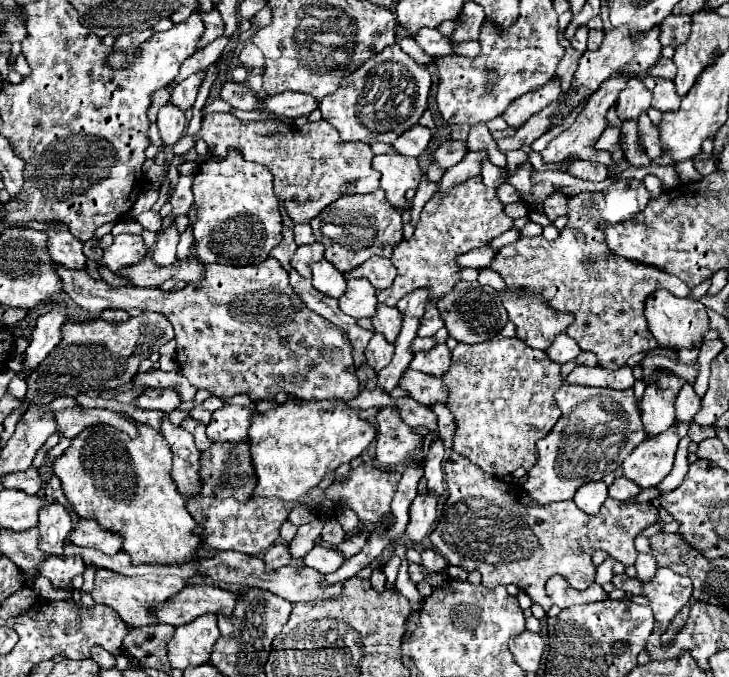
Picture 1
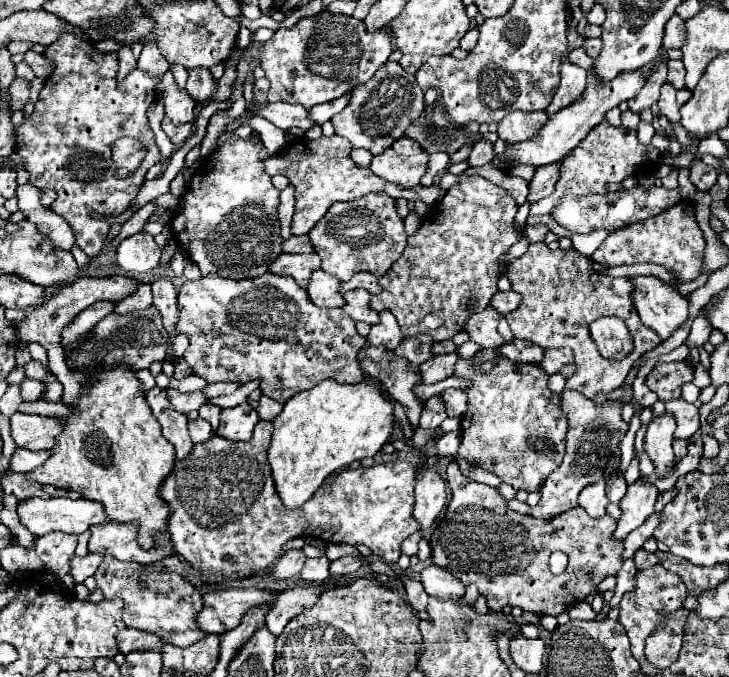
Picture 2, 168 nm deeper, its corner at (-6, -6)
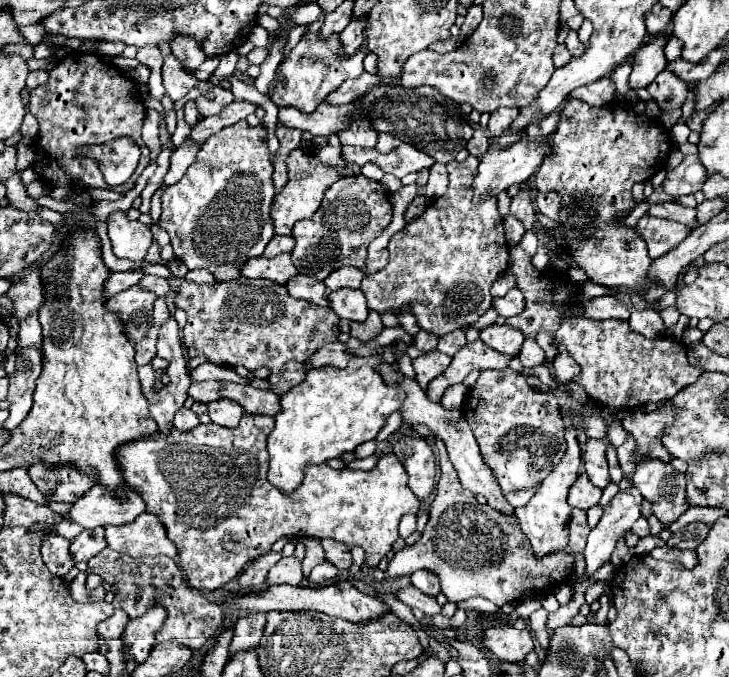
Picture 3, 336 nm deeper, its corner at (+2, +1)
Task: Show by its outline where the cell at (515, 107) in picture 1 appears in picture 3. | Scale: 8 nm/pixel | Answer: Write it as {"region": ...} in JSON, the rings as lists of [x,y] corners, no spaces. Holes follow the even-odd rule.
{"region":[[[502,107],[500,111],[494,111],[488,121],[490,135],[502,135],[504,131],[508,131],[510,123],[516,119],[516,113],[518,109],[506,109],[506,107]]]}

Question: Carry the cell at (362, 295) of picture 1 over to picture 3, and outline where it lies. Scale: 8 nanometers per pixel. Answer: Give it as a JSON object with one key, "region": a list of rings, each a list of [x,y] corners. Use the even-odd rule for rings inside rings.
{"region":[[[338,289],[328,295],[330,309],[348,321],[364,321],[368,317],[366,297],[358,289]]]}

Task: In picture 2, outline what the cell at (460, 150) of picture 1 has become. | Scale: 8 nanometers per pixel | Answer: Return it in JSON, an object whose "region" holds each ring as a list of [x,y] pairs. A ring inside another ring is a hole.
{"region":[[[480,140],[480,142],[474,144],[474,148],[472,148],[470,156],[466,158],[466,162],[468,162],[470,166],[484,166],[484,164],[488,164],[488,162],[492,160],[492,154],[494,154],[492,142]]]}

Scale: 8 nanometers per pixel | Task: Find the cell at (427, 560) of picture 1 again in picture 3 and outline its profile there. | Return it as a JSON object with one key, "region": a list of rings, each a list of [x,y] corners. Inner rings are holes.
{"region":[[[416,571],[414,575],[410,575],[410,579],[412,579],[412,585],[426,595],[434,597],[440,593],[440,579],[430,571]]]}

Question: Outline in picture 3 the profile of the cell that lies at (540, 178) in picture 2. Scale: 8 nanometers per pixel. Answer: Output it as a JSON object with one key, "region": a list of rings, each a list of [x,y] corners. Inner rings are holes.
{"region":[[[524,187],[518,191],[518,195],[512,199],[510,213],[524,225],[524,229],[532,229],[536,219],[534,219],[534,207],[532,207],[532,195],[530,187]]]}

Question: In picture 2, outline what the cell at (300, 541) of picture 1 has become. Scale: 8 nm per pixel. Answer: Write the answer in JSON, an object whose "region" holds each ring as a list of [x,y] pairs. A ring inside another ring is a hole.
{"region":[[[288,550],[280,556],[280,560],[274,564],[274,568],[270,570],[270,574],[278,580],[284,580],[284,578],[296,578],[300,574],[300,568],[304,566],[306,562],[306,554],[302,550]]]}

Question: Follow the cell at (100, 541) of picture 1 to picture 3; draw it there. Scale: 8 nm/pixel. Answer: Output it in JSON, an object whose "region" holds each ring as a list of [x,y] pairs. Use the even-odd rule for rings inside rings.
{"region":[[[142,513],[140,517],[136,517],[136,521],[128,525],[120,525],[120,527],[106,525],[104,529],[106,529],[108,547],[126,553],[130,557],[144,557],[144,555],[176,557],[178,555],[178,549],[166,537],[166,527],[152,513]]]}

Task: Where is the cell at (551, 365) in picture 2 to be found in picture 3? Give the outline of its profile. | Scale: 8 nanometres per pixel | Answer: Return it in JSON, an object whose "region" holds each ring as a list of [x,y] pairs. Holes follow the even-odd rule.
{"region":[[[528,339],[528,341],[524,343],[518,359],[520,359],[520,363],[522,363],[524,367],[534,367],[534,365],[544,363],[544,351],[538,347],[538,343],[536,343],[534,339]]]}

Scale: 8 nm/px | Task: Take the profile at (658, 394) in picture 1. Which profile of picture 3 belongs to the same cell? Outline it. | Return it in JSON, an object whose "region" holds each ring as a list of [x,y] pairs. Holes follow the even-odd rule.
{"region":[[[644,461],[634,473],[634,487],[652,503],[652,513],[666,525],[688,509],[684,483],[686,475],[662,461]]]}

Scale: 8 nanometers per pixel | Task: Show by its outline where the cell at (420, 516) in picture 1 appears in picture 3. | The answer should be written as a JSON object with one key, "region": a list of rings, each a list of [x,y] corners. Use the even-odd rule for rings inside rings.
{"region":[[[402,437],[394,443],[392,453],[404,465],[410,481],[410,489],[418,499],[426,499],[432,493],[436,481],[436,457],[432,447],[422,437]]]}

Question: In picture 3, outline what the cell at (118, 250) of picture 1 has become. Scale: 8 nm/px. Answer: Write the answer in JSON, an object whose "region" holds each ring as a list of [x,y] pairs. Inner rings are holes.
{"region":[[[114,211],[108,217],[108,237],[114,247],[114,255],[120,259],[142,261],[152,245],[152,233],[148,225],[130,221],[126,213]]]}

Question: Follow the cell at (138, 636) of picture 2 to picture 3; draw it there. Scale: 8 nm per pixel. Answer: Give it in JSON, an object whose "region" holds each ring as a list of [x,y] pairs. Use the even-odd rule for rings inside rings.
{"region":[[[116,609],[112,617],[100,621],[100,625],[98,625],[98,633],[100,633],[102,639],[116,639],[116,637],[122,635],[126,623],[128,623],[128,615],[124,615],[122,609]]]}

